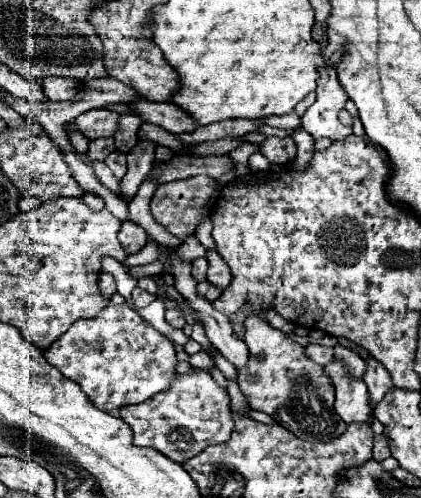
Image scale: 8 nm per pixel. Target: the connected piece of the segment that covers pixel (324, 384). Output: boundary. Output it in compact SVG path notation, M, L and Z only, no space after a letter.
M260 315L248 317L244 327L244 341L250 357L248 363L238 369L238 385L250 409L268 413L296 437L306 441L332 441L342 435L346 423L334 411L334 389L330 379L322 373L322 365L310 361L298 343L282 331L272 329Z

